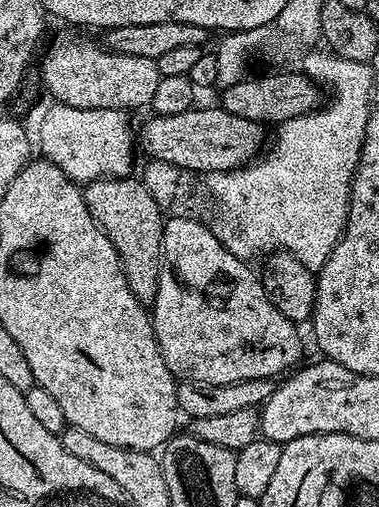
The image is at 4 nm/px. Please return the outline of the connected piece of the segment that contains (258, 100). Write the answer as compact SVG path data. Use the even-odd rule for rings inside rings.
M282 69L279 75L258 75L255 79L251 77L242 78L239 83L225 88L221 92L220 106L228 113L236 113L236 117L248 117L248 121L256 121L263 125L281 125L287 123L292 117L307 115L309 111L319 110L324 103L324 91L319 84L310 79L298 69Z

